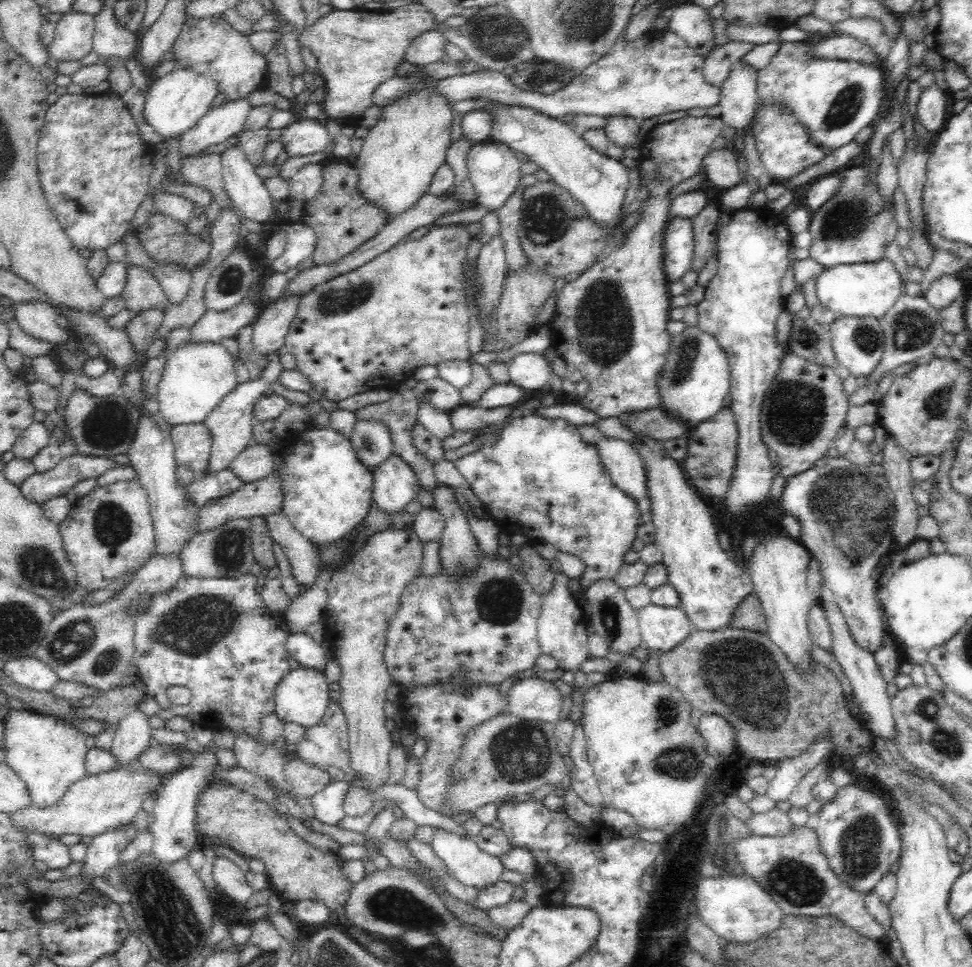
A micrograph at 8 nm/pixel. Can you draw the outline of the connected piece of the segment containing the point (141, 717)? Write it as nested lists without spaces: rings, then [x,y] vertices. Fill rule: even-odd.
[[[136,706],[119,722],[113,732],[113,743],[110,748],[114,759],[118,759],[118,767],[134,769],[133,760],[148,748],[152,740],[148,719],[140,707]]]

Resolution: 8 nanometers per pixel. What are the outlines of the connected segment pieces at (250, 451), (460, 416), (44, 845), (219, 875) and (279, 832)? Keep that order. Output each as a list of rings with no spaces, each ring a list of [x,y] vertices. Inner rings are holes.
[[[249,444],[237,454],[229,467],[244,482],[254,482],[271,472],[274,455],[268,445]]]
[[[460,405],[449,413],[453,432],[480,431],[491,424],[504,423],[508,414],[515,414],[514,406],[487,409],[477,405]]]
[[[36,833],[30,836],[33,844],[31,853],[35,860],[48,864],[50,869],[60,870],[72,863],[69,859],[68,847],[59,837],[48,833]]]
[[[214,857],[212,874],[218,888],[238,903],[244,904],[255,891],[247,882],[242,869],[228,858]]]
[[[213,781],[204,789],[199,797],[196,807],[198,832],[208,834],[220,842],[228,846],[232,851],[245,857],[247,860],[255,858],[264,864],[265,878],[271,884],[268,886],[273,894],[276,895],[282,903],[293,903],[299,900],[313,900],[318,902],[321,900],[329,912],[341,912],[345,904],[349,900],[349,896],[353,887],[353,882],[344,873],[342,865],[344,858],[338,852],[322,851],[320,848],[310,845],[299,837],[289,826],[287,820],[279,815],[274,808],[266,802],[259,800],[256,796],[250,795],[232,786],[230,783],[222,781]]]

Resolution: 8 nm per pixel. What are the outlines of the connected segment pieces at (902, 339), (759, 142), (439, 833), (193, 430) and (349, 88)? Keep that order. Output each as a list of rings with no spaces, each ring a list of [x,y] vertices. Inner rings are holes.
[[[903,292],[896,300],[894,306],[888,310],[887,314],[879,320],[885,336],[885,348],[880,364],[876,366],[874,372],[868,376],[868,382],[863,387],[858,387],[854,393],[847,398],[847,408],[852,406],[862,406],[871,402],[874,391],[877,387],[877,380],[885,372],[892,371],[902,364],[913,363],[933,354],[934,350],[942,343],[945,332],[939,316],[939,311],[934,310],[924,296],[912,297]]]
[[[770,105],[759,108],[751,129],[760,160],[774,182],[791,178],[832,151],[812,144],[805,126],[796,122],[792,113],[776,111]]]
[[[435,826],[429,845],[432,847],[437,858],[442,860],[447,866],[447,872],[464,886],[478,890],[492,886],[500,880],[502,871],[505,869],[504,863],[500,861],[500,858],[496,858],[480,850],[480,847],[476,844],[473,837],[467,834],[462,835],[456,832],[449,832]]]
[[[202,424],[172,426],[167,437],[174,443],[176,464],[190,467],[195,477],[203,474],[212,448],[212,433]]]
[[[422,4],[407,7],[396,7],[386,12],[370,12],[368,10],[336,10],[322,15],[312,25],[304,25],[297,34],[298,49],[308,49],[310,56],[318,61],[320,75],[324,79],[326,97],[322,104],[326,107],[329,119],[346,121],[347,118],[361,117],[374,105],[374,93],[384,82],[398,76],[400,66],[405,63],[408,48],[414,39],[434,30],[435,18]]]

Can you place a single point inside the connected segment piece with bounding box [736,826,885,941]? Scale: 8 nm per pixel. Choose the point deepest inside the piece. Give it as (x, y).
(793, 869)

